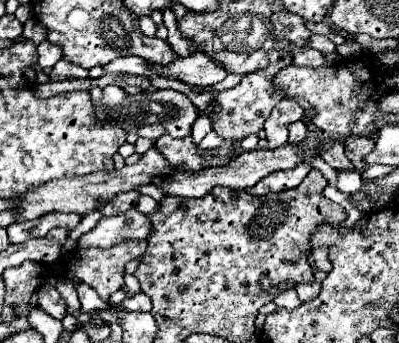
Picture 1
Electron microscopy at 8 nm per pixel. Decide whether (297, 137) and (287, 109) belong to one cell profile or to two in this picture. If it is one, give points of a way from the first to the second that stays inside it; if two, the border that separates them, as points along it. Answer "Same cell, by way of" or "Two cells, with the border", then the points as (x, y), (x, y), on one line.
Two cells, with the border (288, 143), (288, 128), (294, 122), (304, 119)

